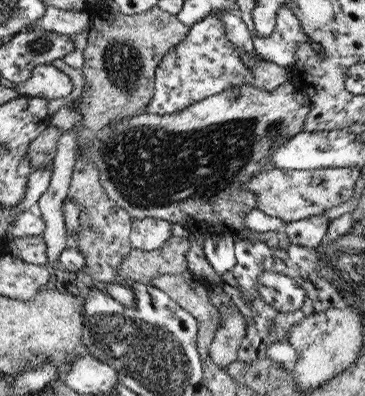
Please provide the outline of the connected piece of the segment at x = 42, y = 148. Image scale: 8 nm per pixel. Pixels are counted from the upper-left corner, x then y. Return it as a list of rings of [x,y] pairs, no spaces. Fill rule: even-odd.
[[[50,124],[37,138],[33,139],[27,146],[27,156],[29,162],[33,166],[33,171],[36,168],[41,168],[41,165],[51,165],[53,169],[54,158],[58,149],[58,140],[61,137],[62,130],[53,124]]]

